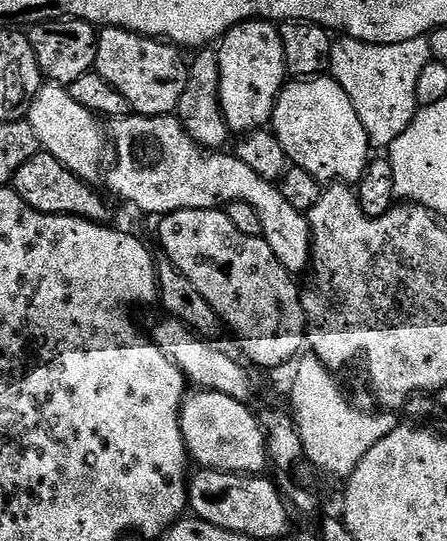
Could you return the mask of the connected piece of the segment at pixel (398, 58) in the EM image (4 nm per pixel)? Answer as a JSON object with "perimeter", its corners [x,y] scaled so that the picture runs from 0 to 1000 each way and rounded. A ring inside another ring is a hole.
{"perimeter":[[[763,67],[743,79],[734,118],[738,139],[781,174],[783,187],[799,203],[799,214],[817,235],[821,259],[837,275],[868,275],[877,262],[919,231],[937,201],[931,181],[933,150],[942,140],[942,131],[964,113],[964,87],[951,67],[875,81],[812,79],[785,68]]]}

